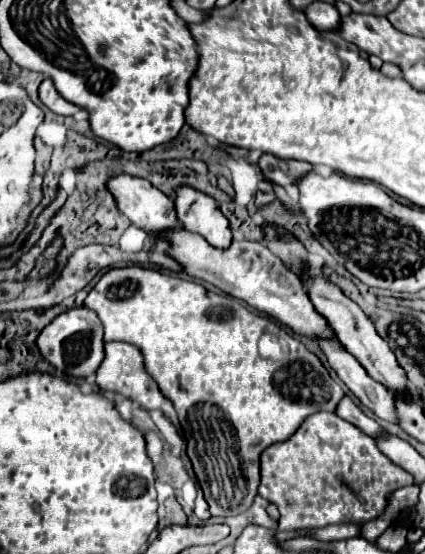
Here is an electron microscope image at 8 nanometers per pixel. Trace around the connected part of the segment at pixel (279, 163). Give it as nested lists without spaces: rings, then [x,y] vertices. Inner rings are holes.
[[[263,154],[259,158],[259,168],[261,168],[261,174],[273,182],[273,184],[279,184],[279,186],[291,186],[295,184],[303,174],[307,174],[309,170],[313,170],[311,164],[307,162],[299,162],[299,160],[281,160],[281,158],[275,158],[271,154]]]

